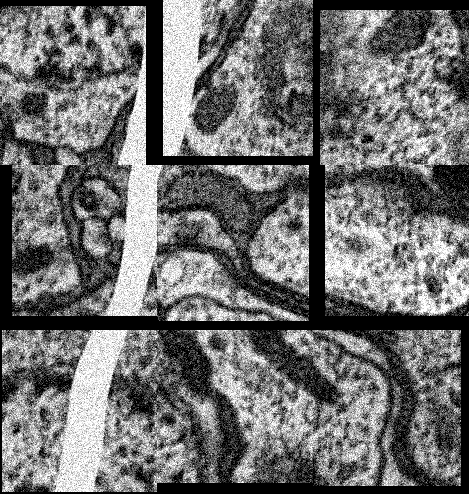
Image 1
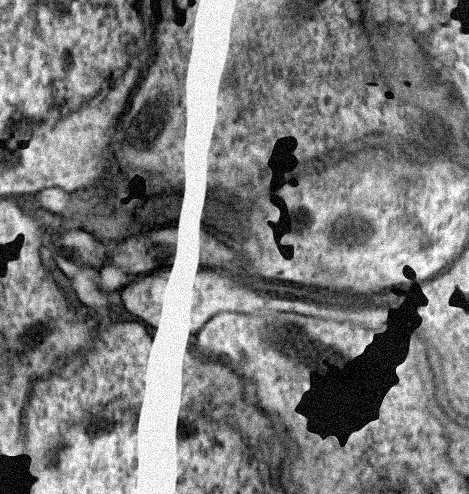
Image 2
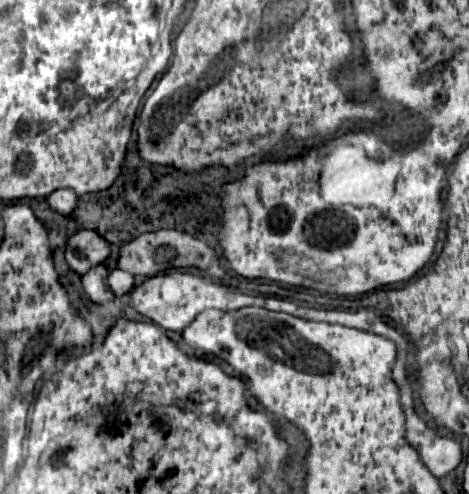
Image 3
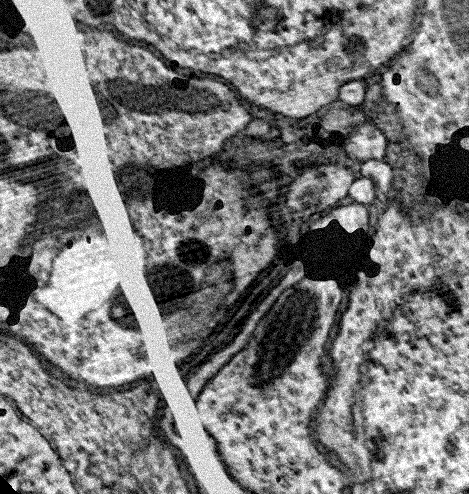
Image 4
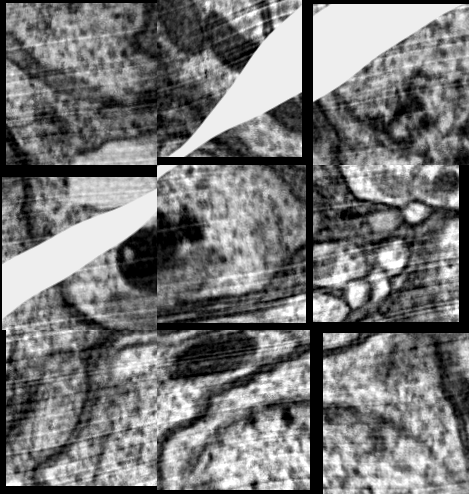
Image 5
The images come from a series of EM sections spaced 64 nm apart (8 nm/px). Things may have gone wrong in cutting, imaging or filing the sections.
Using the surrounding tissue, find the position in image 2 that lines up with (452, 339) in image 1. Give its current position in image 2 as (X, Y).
(466, 283)

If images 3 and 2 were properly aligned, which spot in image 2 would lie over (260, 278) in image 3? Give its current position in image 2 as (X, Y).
(275, 280)

